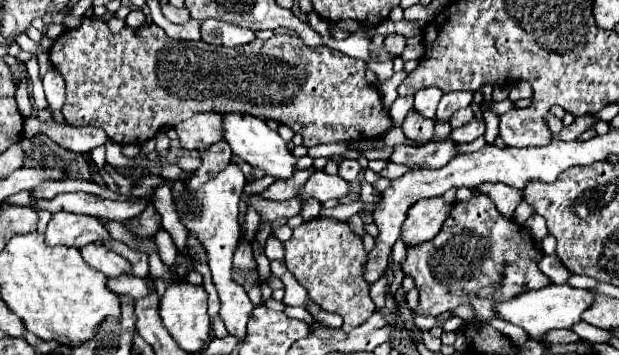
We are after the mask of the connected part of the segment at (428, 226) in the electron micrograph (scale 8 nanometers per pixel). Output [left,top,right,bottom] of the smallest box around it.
[402,197,454,245]

